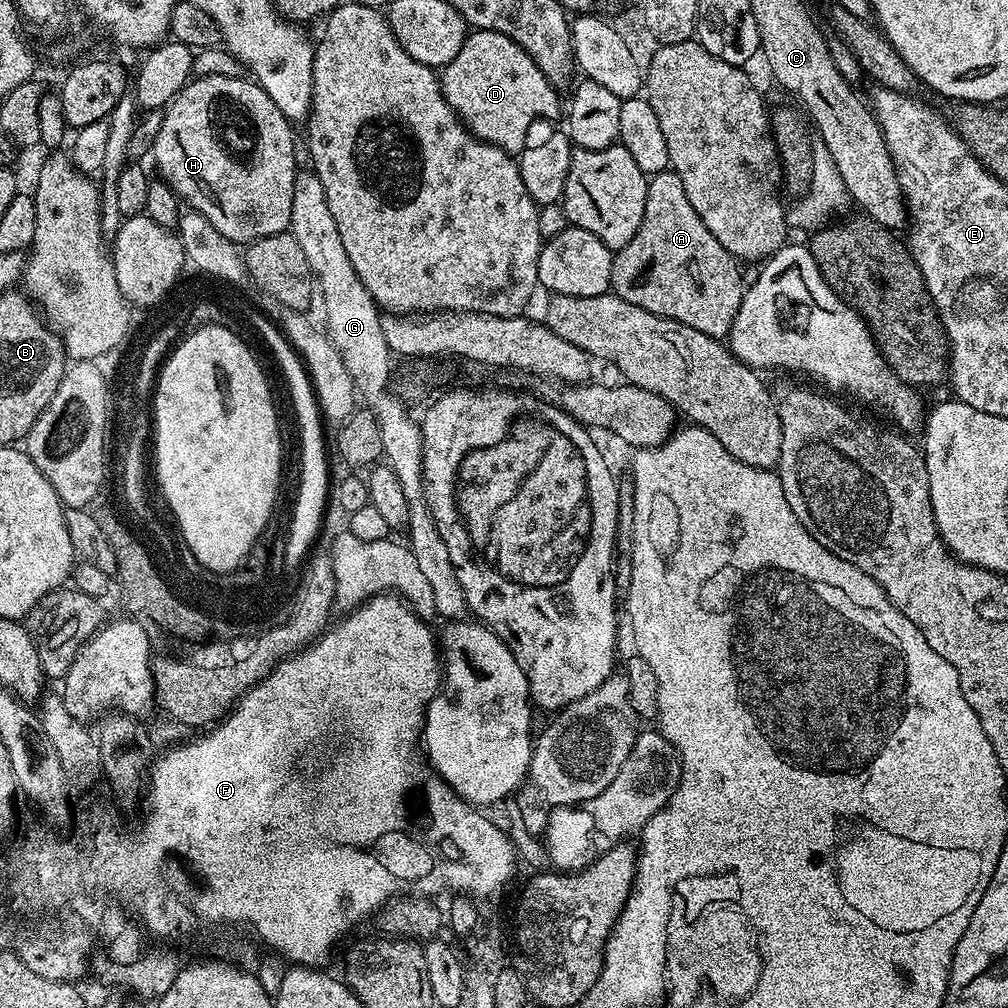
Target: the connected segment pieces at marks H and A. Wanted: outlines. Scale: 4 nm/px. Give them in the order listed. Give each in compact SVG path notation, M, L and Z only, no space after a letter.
M243 75L234 77L202 76L185 84L172 103L164 108L164 121L150 149L150 156L156 159L156 168L160 171L157 172L159 179L164 180L191 211L202 213L206 222L210 222L210 226L214 226L214 230L218 230L218 234L230 238L238 246L247 246L258 238L266 238L270 234L289 231L291 203L294 202L294 186L298 173L296 140L292 137L293 125L282 114L282 110L278 110L278 106L272 103L270 94L266 94L266 90L262 90L255 79L244 79Z
M671 170L658 172L648 181L646 210L638 234L634 234L626 246L615 249L611 291L634 306L642 306L642 310L650 310L650 314L694 326L694 330L702 330L702 334L707 336L724 338L732 329L744 297L746 280L740 277L739 267L741 265L722 246L722 242L706 230L706 222L694 214L694 206L690 206L690 198L686 198L686 190L682 190L682 178Z

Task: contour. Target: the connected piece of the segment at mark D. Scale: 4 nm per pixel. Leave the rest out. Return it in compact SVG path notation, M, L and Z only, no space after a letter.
M472 30L450 63L439 73L440 89L465 128L478 140L498 146L509 154L519 154L529 143L528 131L539 116L561 115L562 100L542 70L506 34Z

